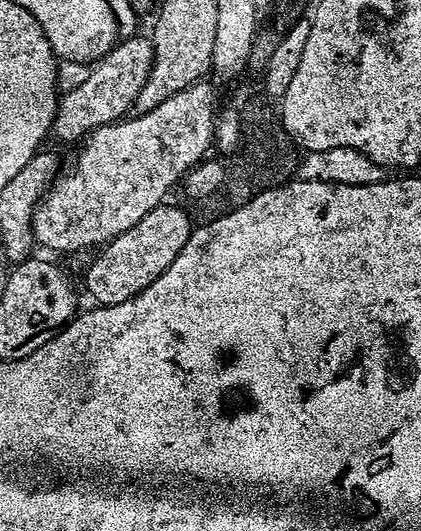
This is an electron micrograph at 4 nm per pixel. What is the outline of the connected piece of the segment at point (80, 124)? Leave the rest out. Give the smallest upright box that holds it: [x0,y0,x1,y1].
[52,35,154,142]

